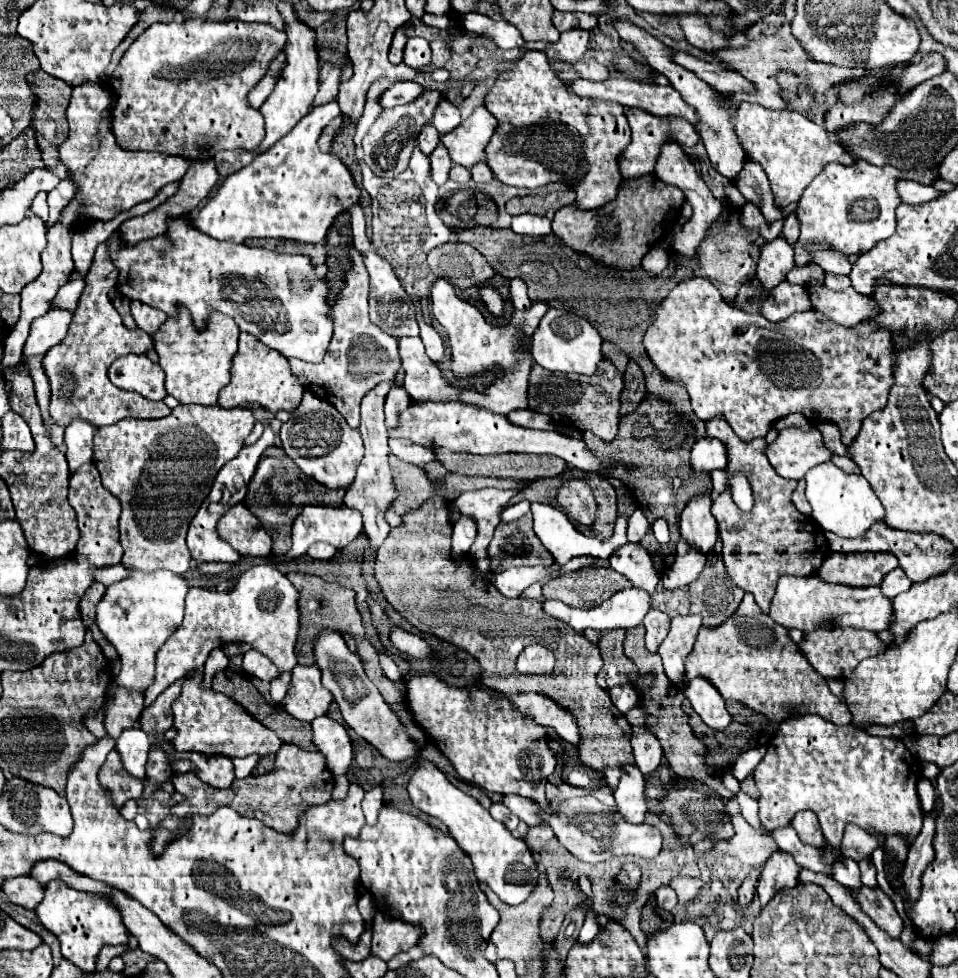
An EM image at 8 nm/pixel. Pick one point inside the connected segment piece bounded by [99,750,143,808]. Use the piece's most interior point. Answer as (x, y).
(112, 775)

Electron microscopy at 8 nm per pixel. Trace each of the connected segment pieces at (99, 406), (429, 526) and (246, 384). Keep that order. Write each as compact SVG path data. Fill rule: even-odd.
M99 244L95 250L93 266L85 276L85 290L79 298L79 306L73 314L73 322L69 326L67 336L43 358L43 370L51 384L51 404L49 414L53 423L64 429L71 420L87 420L91 426L111 426L127 416L131 418L165 418L171 414L163 401L151 401L140 394L121 390L111 384L107 370L111 362L125 354L145 354L155 348L151 336L141 328L129 330L123 326L119 312L109 300L109 290L115 286L117 268L113 266L107 244Z
M429 462L423 466L423 470L437 485L435 500L427 500L423 508L403 514L401 516L403 524L397 528L391 528L385 544L377 550L377 556L375 556L375 578L387 602L417 630L425 634L435 634L467 650L471 656L475 656L483 668L481 682L487 684L489 688L507 696L513 696L519 692L539 692L539 694L551 696L561 708L567 708L567 712L571 712L577 722L577 728L581 734L581 740L577 744L579 760L587 768L601 772L605 768L623 768L627 764L635 764L633 748L631 748L631 724L619 710L615 710L609 694L595 682L595 676L603 664L599 648L591 644L583 634L567 628L567 624L561 624L559 620L547 616L541 610L541 602L525 600L525 598L505 598L493 584L489 584L483 576L477 574L477 568L471 558L463 556L463 560L455 560L451 556L451 522L449 522L449 508L447 508L449 502L445 500L443 494L439 494L439 490L443 488L447 470L439 462ZM529 644L543 644L555 654L557 662L553 672L541 674L541 676L529 676L529 674L517 672L515 660L519 652Z
M241 334L239 336L239 350L233 356L231 362L231 382L219 392L219 406L223 408L235 408L245 402L257 402L271 414L277 414L279 410L295 410L303 398L303 386L293 378L289 364L279 352L267 348L265 344L259 344L255 336Z

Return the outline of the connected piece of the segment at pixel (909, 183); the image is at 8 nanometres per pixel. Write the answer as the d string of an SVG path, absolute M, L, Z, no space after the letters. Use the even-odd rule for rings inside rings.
M897 180L897 192L901 202L907 202L907 204L923 204L923 202L935 200L941 194L935 188L913 180Z

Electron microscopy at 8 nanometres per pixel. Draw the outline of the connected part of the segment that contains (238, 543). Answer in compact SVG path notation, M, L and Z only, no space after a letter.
M245 504L229 508L219 520L219 538L227 540L241 556L269 556L273 540Z

